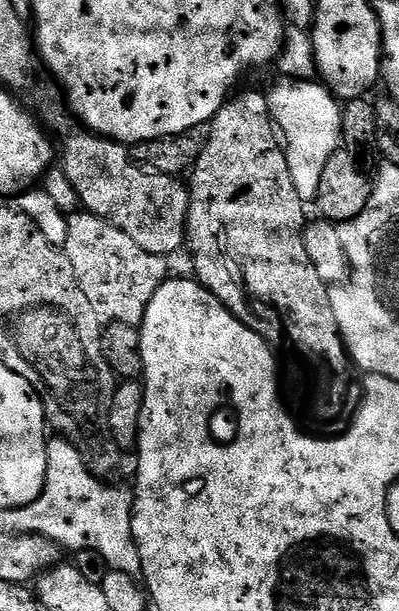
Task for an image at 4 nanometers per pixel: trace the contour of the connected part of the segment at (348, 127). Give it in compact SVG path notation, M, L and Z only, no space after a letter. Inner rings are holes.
M368 99L348 101L341 109L341 134L343 142L331 154L327 166L323 168L323 178L319 178L319 194L315 201L315 207L318 208L320 215L324 219L333 221L336 225L341 225L346 220L355 219L357 215L363 214L365 207L373 197L373 186L378 177L379 171L379 153L377 148L377 130L376 130L376 110L374 105Z

